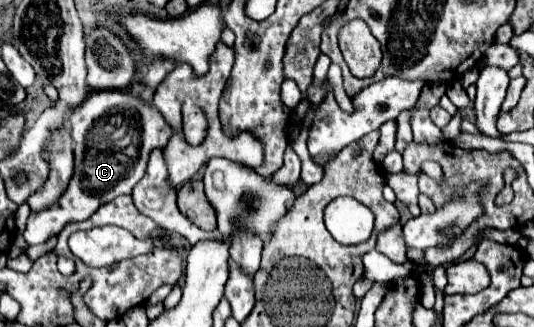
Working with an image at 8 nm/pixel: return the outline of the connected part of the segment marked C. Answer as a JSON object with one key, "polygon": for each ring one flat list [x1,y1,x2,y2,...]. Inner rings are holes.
{"polygon":[[126,91,90,93,88,99,72,111,68,123,74,139,74,177,56,207,48,207,46,211,28,217,24,231,28,245,44,243,50,235,58,235,66,223,84,221,110,199,132,193,132,187,146,171,150,151,154,147,164,149,172,135,172,129,160,111,154,107,144,107,140,99,134,99,134,95],[122,127,124,131,118,133]]}

